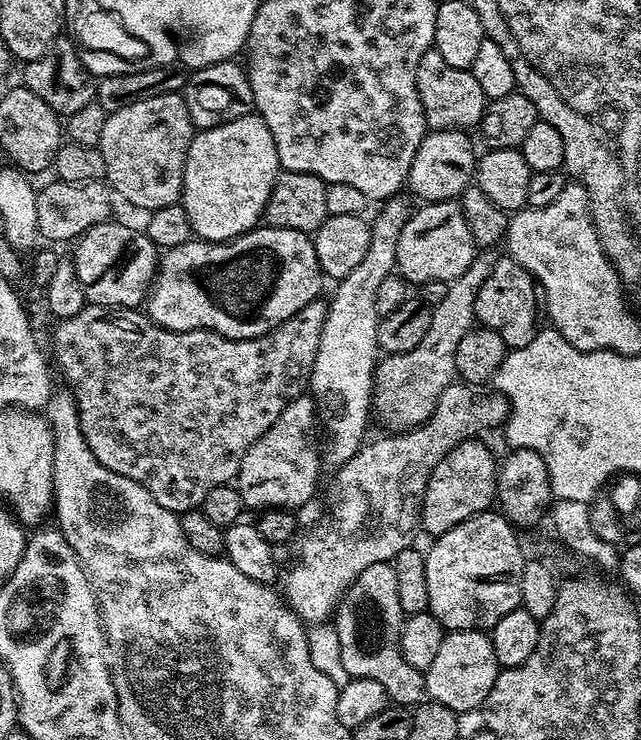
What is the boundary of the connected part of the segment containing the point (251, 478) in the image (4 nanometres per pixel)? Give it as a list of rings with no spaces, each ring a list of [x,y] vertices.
[[[302,394],[294,398],[278,414],[278,422],[250,446],[242,458],[240,473],[236,475],[234,486],[240,492],[245,509],[300,507],[316,492],[316,483],[322,473],[322,436],[318,431],[318,409],[311,395]]]

